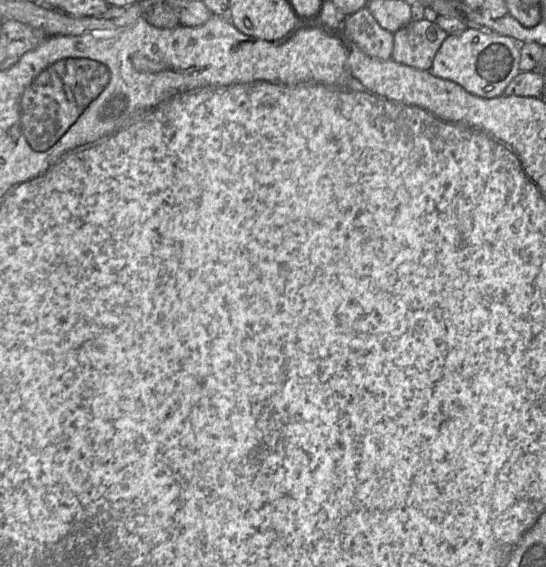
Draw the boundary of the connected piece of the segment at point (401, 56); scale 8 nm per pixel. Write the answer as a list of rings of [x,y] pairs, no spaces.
[[[411,21],[393,33],[391,60],[423,71],[430,71],[434,57],[448,33],[435,22]]]

